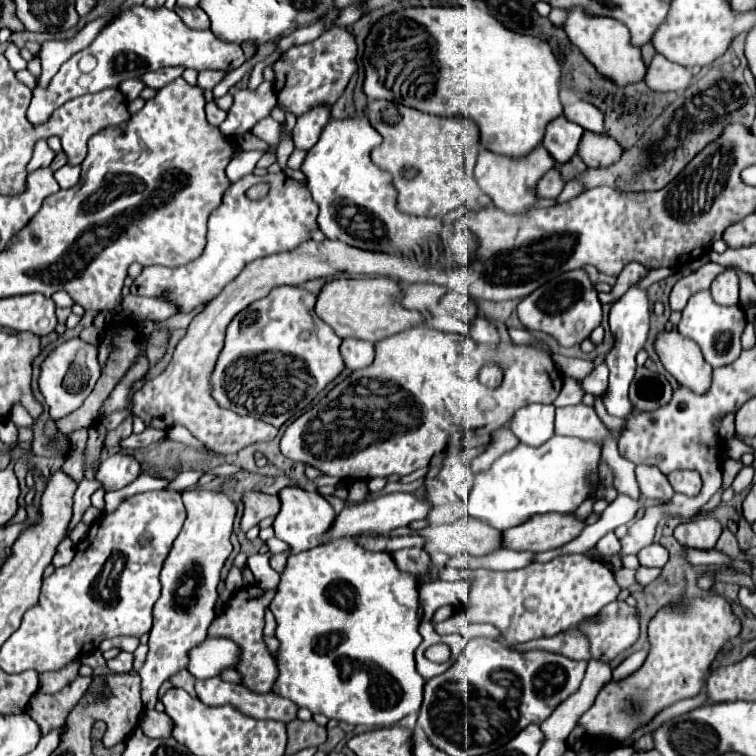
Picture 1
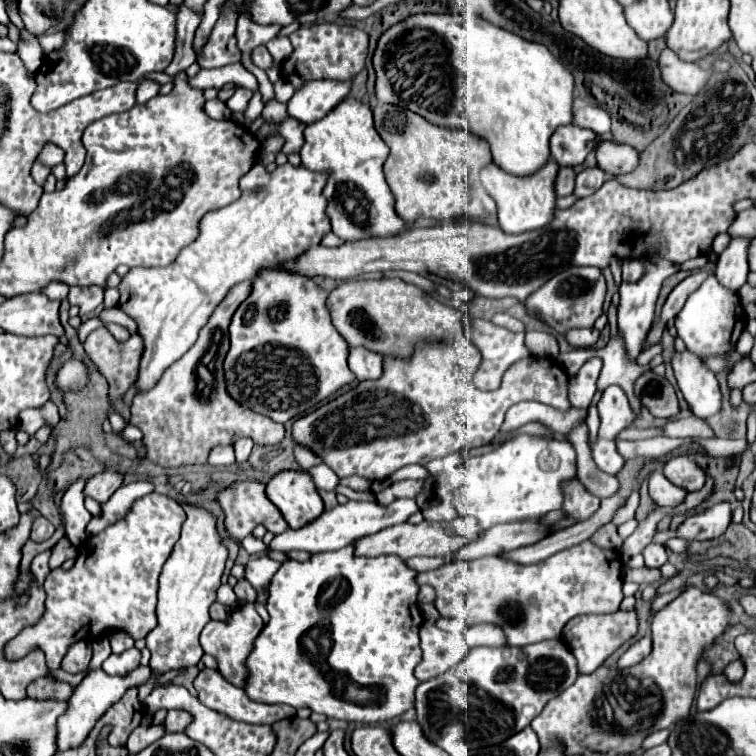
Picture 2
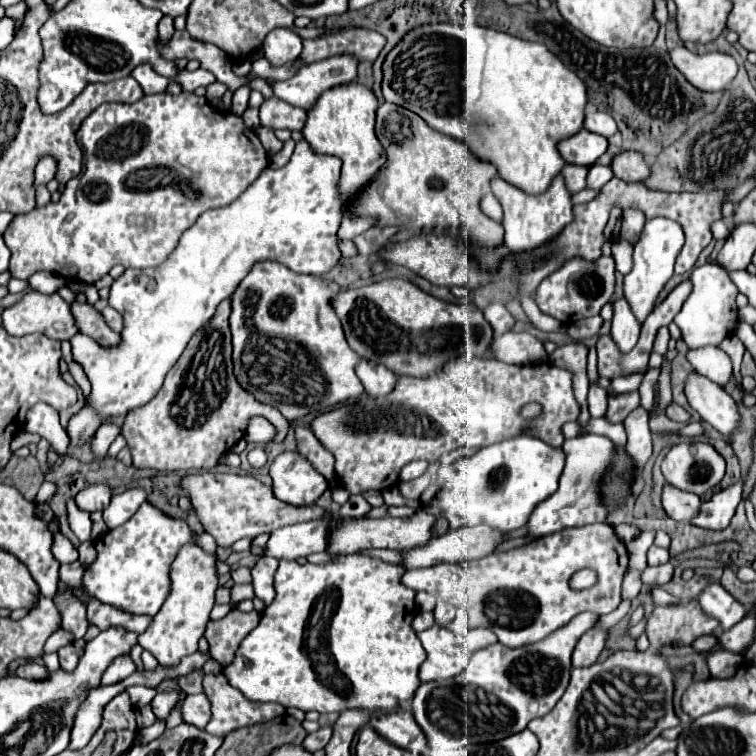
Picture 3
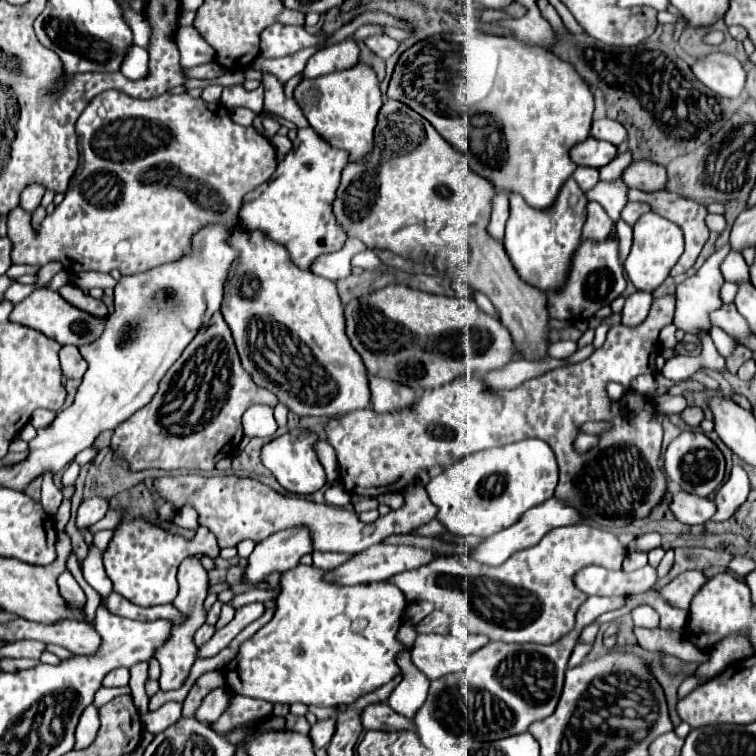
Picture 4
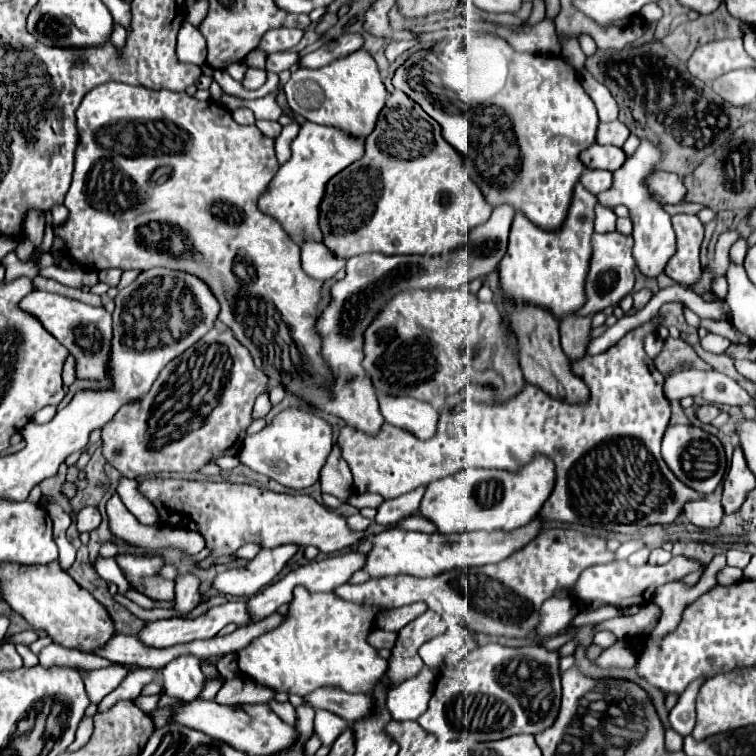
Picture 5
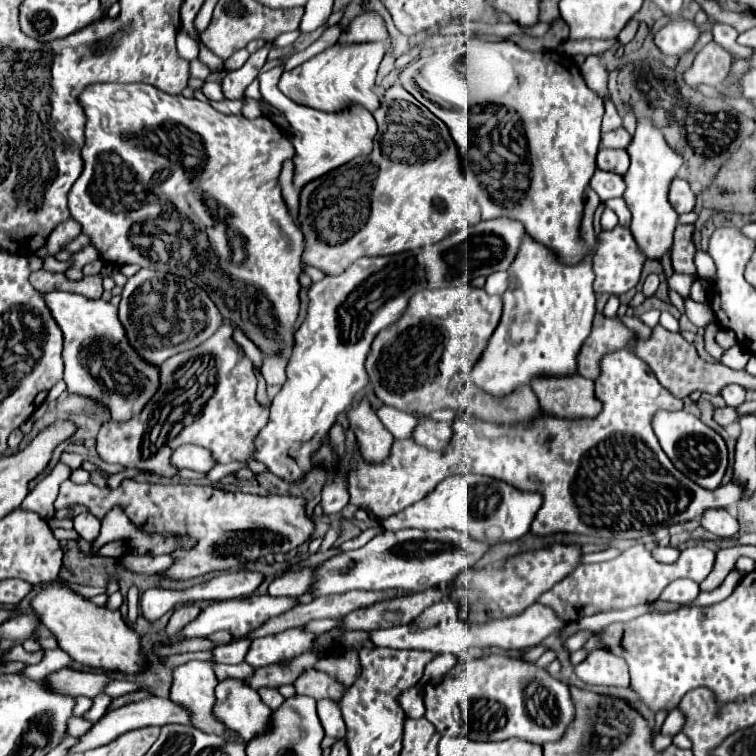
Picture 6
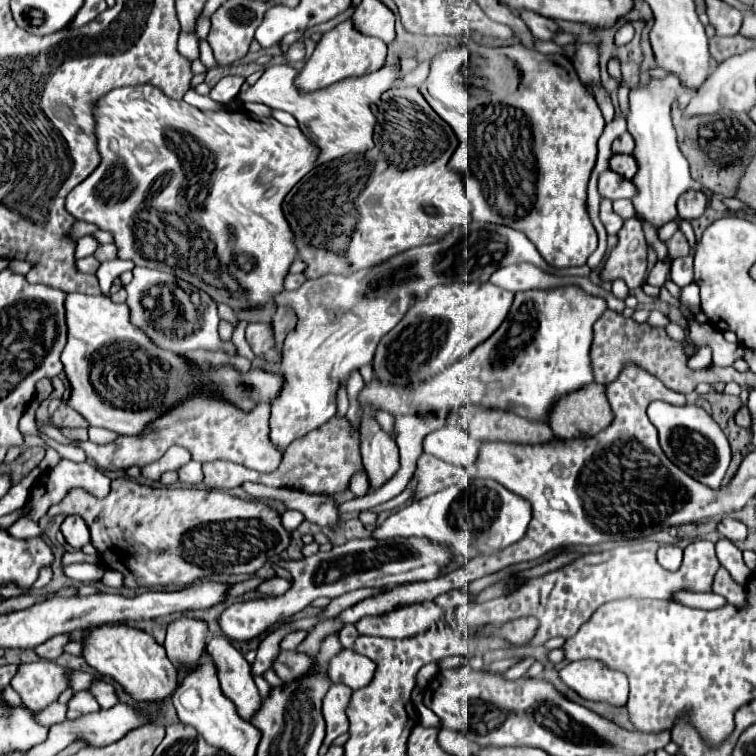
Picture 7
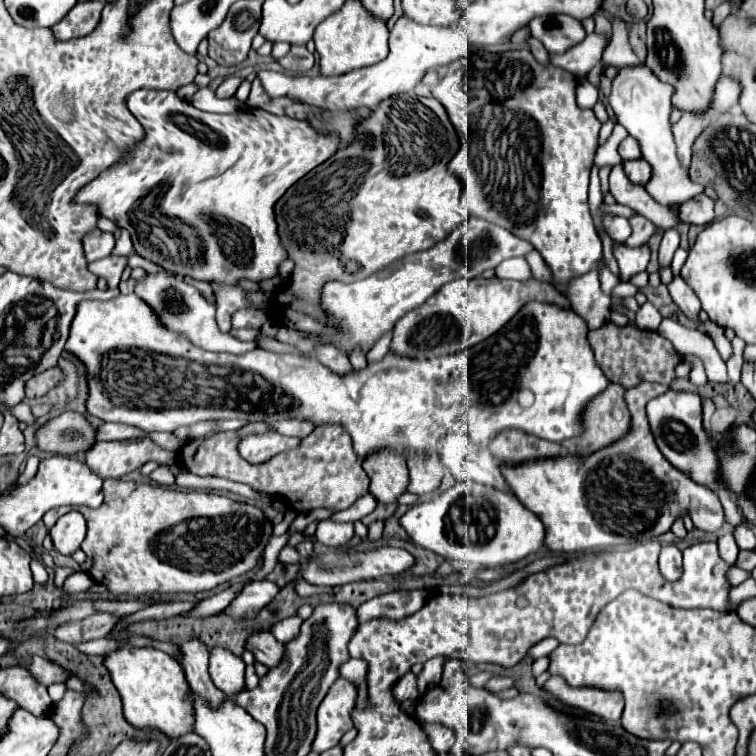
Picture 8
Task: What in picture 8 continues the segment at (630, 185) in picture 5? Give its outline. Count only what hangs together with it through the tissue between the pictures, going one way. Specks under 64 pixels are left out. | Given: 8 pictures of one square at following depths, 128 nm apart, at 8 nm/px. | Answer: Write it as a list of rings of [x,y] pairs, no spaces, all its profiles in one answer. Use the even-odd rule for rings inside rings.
[[[648,66],[636,68],[620,68],[618,76],[612,82],[612,94],[608,98],[616,120],[634,136],[642,150],[642,160],[646,160],[654,168],[654,178],[646,182],[646,190],[652,194],[656,202],[662,206],[682,204],[688,198],[694,198],[704,192],[704,186],[698,186],[690,180],[688,172],[682,170],[682,162],[678,162],[678,152],[674,146],[672,126],[670,126],[670,112],[672,112],[672,94],[674,88],[670,84],[660,82]]]

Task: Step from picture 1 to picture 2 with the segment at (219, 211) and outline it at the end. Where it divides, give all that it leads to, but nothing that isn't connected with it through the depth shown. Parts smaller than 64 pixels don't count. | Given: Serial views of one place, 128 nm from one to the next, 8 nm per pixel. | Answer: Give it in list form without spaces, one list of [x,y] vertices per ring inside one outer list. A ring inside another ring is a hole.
[[[256,162],[242,178],[240,190],[242,196],[218,210],[208,212],[200,222],[200,236],[196,242],[186,246],[178,260],[166,268],[132,268],[120,288],[120,308],[138,322],[138,334],[144,338],[144,354],[140,362],[140,372],[136,386],[138,390],[150,390],[164,370],[174,364],[198,338],[200,328],[208,322],[214,308],[224,300],[228,290],[248,278],[254,278],[260,268],[278,266],[286,260],[292,260],[306,252],[310,246],[320,244],[322,236],[330,232],[330,220],[326,218],[326,198],[322,196],[322,188],[326,184],[326,174],[312,172],[304,166],[278,166],[274,172],[266,172],[266,168]]]

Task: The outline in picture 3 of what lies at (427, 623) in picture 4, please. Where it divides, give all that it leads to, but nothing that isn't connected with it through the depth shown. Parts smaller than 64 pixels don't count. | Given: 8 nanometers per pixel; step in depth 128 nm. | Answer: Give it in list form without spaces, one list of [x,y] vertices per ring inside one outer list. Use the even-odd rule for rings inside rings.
[[[440,604],[440,606],[436,606],[436,610],[434,610],[434,616],[436,616],[436,622],[440,624],[440,626],[446,626],[452,618],[454,618],[454,612],[450,610],[450,606],[446,606],[446,604]]]

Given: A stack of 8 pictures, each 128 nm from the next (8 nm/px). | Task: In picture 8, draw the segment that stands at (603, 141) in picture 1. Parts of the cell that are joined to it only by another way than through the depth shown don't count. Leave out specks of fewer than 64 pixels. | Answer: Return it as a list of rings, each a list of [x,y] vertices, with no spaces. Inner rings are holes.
[[[700,194],[698,198],[690,198],[680,204],[678,208],[680,220],[686,224],[698,224],[706,226],[714,220],[714,200],[706,194]]]

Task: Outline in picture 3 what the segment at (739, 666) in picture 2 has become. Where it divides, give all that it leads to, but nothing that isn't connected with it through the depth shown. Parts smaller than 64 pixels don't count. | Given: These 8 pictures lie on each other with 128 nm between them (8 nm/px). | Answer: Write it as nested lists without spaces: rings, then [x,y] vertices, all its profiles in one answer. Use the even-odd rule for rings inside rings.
[[[726,650],[708,656],[708,668],[714,678],[726,679],[734,676],[742,662],[742,654],[728,654]]]

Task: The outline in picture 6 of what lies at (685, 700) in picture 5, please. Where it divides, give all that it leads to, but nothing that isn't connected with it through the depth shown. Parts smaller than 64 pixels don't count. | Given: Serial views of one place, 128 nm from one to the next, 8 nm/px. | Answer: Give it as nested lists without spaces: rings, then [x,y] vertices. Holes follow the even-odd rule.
[[[678,708],[670,710],[670,714],[666,716],[666,720],[664,720],[664,724],[662,724],[662,734],[678,734],[678,732],[682,732],[684,720],[686,720],[686,718],[684,718],[682,710],[678,710]]]

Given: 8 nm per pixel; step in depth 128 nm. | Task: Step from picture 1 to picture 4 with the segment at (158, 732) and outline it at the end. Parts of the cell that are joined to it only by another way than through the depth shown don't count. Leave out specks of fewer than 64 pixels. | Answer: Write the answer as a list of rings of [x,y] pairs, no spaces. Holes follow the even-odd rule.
[[[226,686],[212,690],[212,692],[202,700],[202,704],[196,708],[194,718],[200,720],[200,722],[204,722],[204,724],[216,722],[216,720],[220,718],[220,714],[226,710],[226,706],[228,706],[226,702],[232,698],[232,694],[234,694],[234,692],[228,690]]]

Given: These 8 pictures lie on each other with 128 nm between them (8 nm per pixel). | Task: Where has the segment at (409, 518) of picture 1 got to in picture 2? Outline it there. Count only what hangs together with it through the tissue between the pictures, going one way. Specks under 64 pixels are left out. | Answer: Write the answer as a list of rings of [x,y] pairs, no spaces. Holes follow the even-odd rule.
[[[398,498],[388,506],[382,506],[378,502],[368,502],[368,500],[350,500],[348,504],[338,504],[336,508],[324,512],[320,518],[316,518],[314,522],[310,522],[308,526],[304,526],[300,530],[286,530],[282,534],[276,534],[274,540],[270,542],[270,548],[280,550],[280,552],[306,550],[310,554],[340,550],[342,546],[354,544],[358,538],[376,534],[394,524],[406,522],[408,516],[412,516],[414,512],[418,512],[414,498]]]

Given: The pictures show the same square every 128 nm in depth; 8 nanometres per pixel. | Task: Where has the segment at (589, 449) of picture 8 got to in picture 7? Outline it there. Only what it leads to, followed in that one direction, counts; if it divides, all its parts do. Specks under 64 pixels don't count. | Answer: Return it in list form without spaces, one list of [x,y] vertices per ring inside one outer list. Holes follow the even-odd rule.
[[[596,382],[560,398],[558,406],[554,406],[554,414],[550,414],[550,428],[562,440],[598,434],[610,422],[612,412],[604,386]]]

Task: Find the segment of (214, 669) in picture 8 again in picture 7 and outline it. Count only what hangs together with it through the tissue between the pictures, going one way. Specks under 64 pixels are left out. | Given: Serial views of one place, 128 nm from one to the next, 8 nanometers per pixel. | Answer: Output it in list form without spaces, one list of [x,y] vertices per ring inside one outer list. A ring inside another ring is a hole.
[[[212,636],[206,642],[206,648],[208,658],[218,666],[218,674],[222,674],[222,692],[234,702],[238,716],[250,722],[262,704],[250,674],[250,664],[226,636]]]

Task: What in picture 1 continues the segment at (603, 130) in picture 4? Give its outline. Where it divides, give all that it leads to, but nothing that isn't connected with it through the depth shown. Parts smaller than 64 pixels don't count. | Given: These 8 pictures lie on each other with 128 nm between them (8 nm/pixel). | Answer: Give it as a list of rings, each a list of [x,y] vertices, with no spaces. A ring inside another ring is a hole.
[[[574,102],[574,104],[566,104],[564,106],[564,118],[580,124],[584,130],[590,132],[602,132],[602,112],[592,106],[590,102]]]

